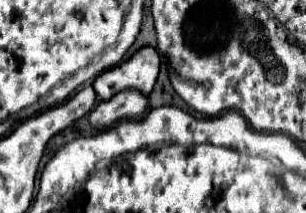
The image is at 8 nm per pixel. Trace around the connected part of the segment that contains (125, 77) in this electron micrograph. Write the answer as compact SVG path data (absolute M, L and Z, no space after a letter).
M145 46L137 50L125 64L99 74L93 82L93 90L101 100L109 100L121 90L139 90L143 96L149 96L155 86L157 74L159 54L151 46Z

